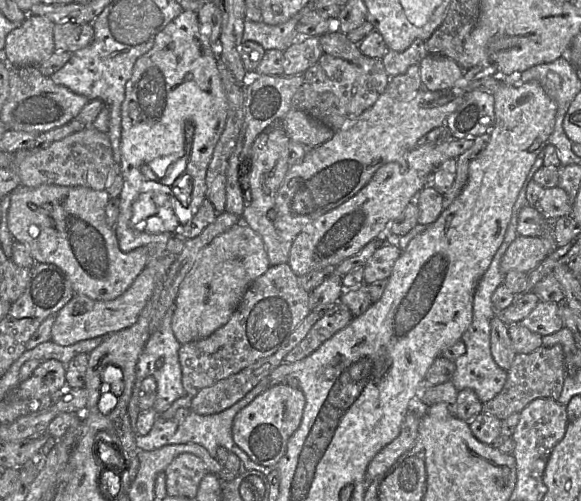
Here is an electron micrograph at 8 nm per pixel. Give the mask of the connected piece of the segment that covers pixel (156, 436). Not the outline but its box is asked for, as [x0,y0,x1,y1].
[136,378,274,477]

